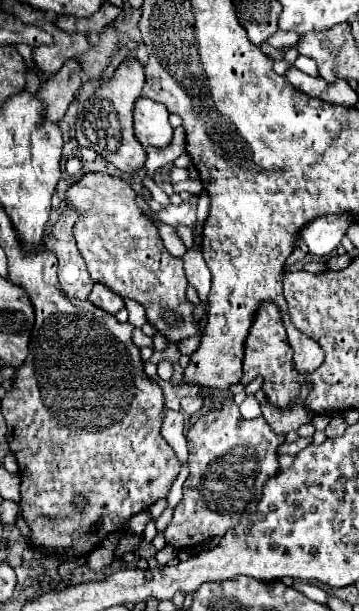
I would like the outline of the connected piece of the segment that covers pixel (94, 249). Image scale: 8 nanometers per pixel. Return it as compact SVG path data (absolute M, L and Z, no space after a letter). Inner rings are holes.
M89 172L79 178L65 194L65 202L75 202L75 210L83 210L83 218L75 222L73 230L77 248L93 282L111 288L121 298L137 300L159 334L163 334L169 342L181 342L199 334L199 320L193 316L193 304L185 298L187 276L183 260L165 250L157 226L143 214L135 198L137 194L123 178L101 172ZM163 308L179 312L183 316L183 326L167 328L161 318Z

